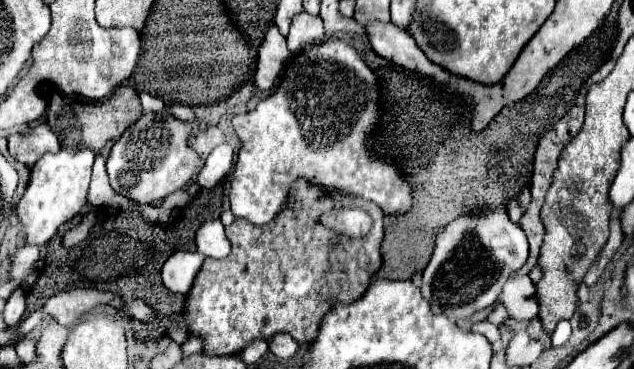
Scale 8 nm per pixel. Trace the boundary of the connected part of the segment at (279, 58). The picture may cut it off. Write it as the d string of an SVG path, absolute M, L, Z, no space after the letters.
M269 25L265 39L259 47L257 57L257 73L255 73L255 85L261 91L269 91L283 69L283 65L293 57L293 53L285 45L285 37L279 33L277 25Z

